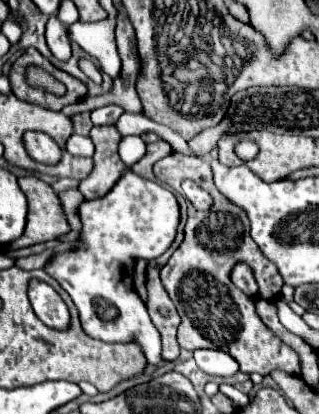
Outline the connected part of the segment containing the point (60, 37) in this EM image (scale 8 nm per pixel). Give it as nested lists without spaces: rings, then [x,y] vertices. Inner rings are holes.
[[[51,16],[47,22],[47,44],[53,52],[55,58],[59,60],[69,60],[71,58],[71,40],[69,40],[69,30],[63,22],[59,22],[57,16]]]

